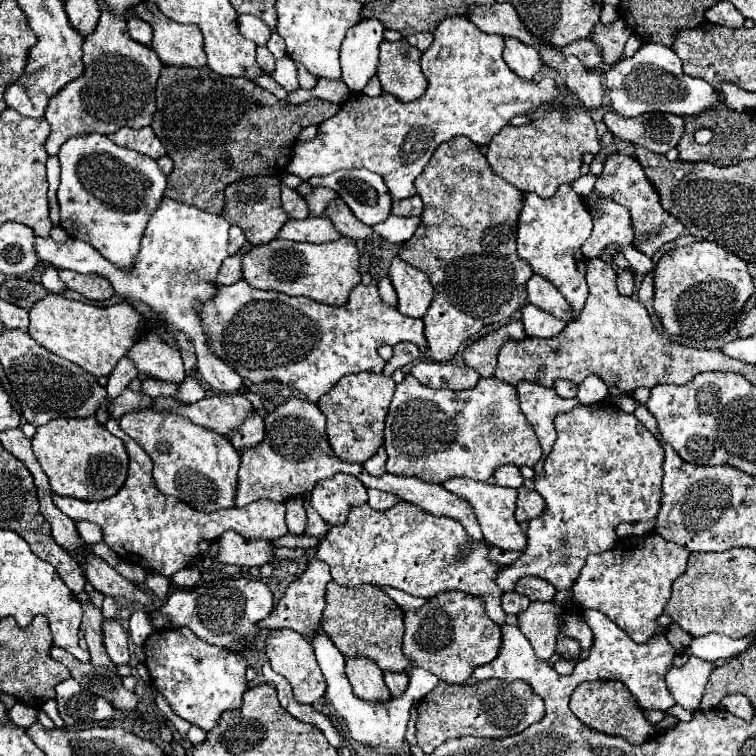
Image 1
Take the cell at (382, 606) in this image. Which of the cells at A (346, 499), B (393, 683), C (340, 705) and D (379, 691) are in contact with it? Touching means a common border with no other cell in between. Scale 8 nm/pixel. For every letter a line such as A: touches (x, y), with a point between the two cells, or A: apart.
A: apart
B: touches (396, 671)
C: touches (334, 644)
D: touches (370, 660)

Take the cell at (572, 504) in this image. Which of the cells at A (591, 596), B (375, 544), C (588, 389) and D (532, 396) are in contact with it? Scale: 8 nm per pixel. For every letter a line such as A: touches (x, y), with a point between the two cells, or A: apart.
A: touches (587, 556)
B: touches (496, 579)
C: touches (592, 403)
D: touches (555, 440)

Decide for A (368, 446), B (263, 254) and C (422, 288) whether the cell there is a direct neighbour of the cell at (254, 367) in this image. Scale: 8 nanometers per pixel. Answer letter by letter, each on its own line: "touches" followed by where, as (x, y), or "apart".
A: touches (344, 376)
B: touches (300, 295)
C: touches (406, 314)

